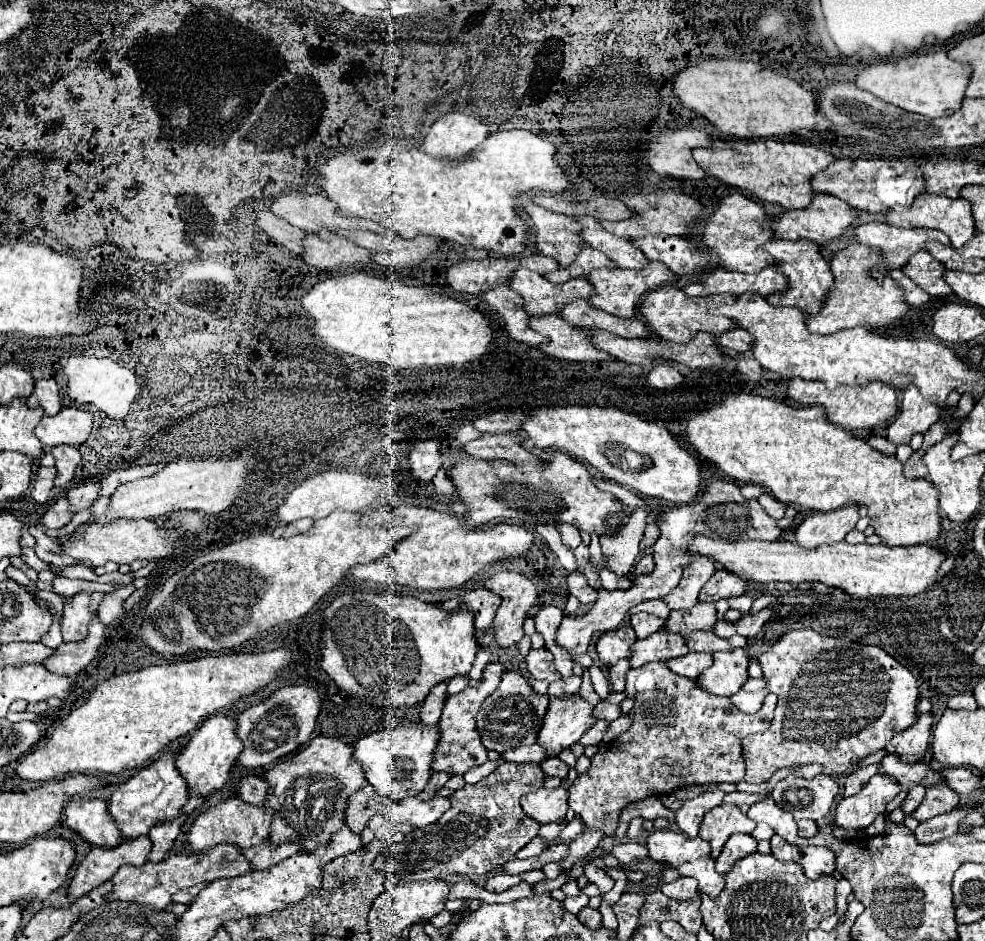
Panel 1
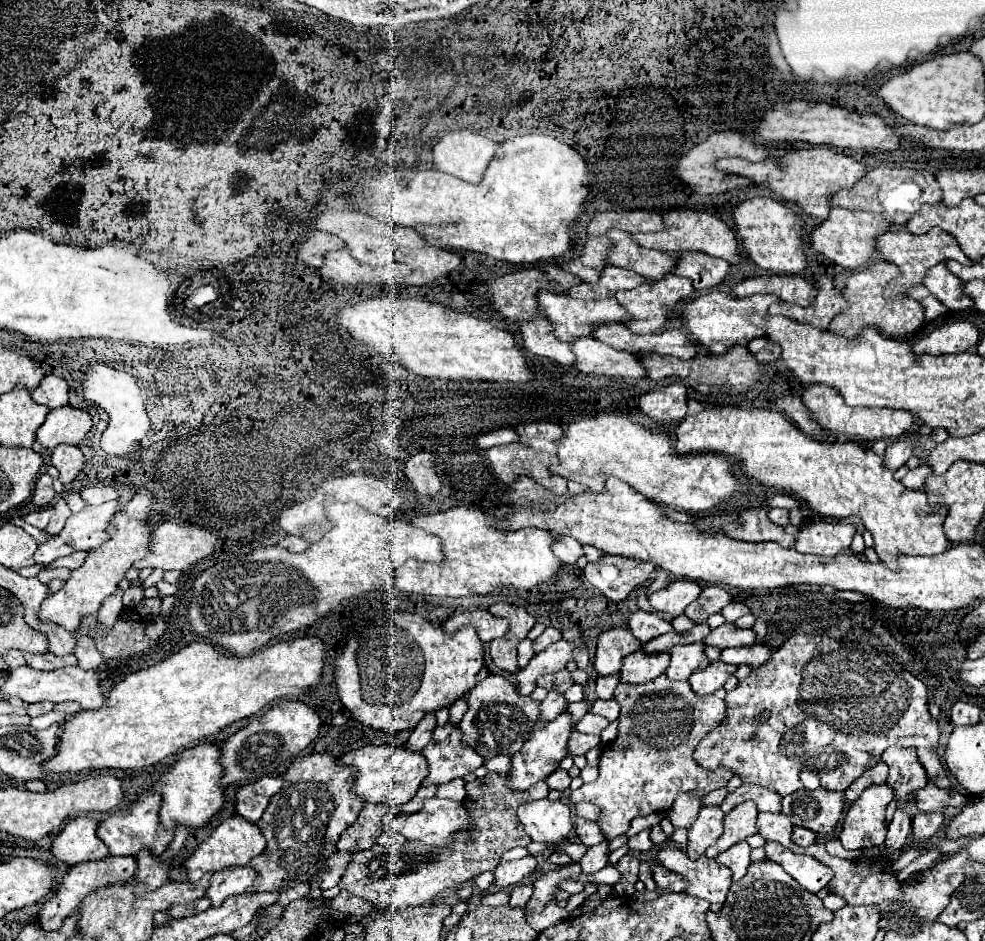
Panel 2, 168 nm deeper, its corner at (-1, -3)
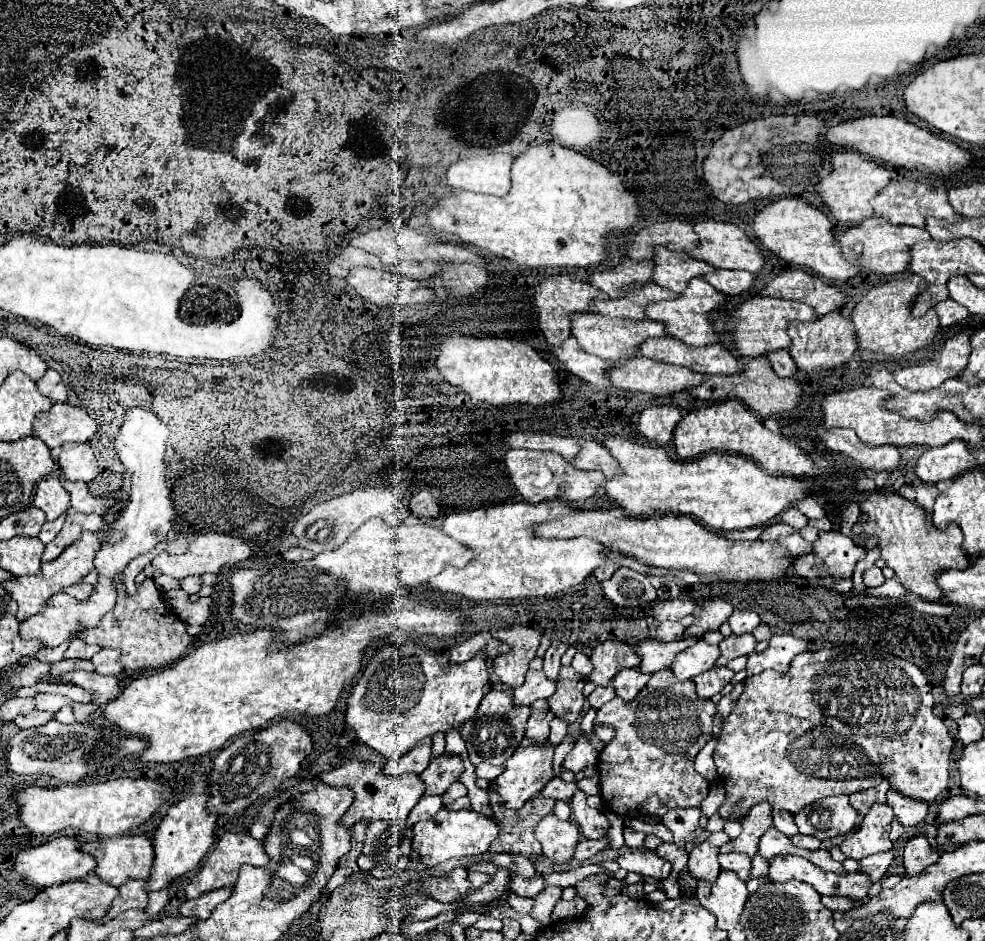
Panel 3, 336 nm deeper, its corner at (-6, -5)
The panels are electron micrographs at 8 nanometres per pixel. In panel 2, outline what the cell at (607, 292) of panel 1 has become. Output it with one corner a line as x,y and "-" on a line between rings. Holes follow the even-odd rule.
669,273
667,277
663,277
661,281
657,281
653,285
639,285
629,291
619,291
619,293
615,293
615,299
629,311
629,315
633,315
633,321
625,323
627,329
631,329
637,335
647,335
647,333
661,333
667,319
675,315
677,305
681,301
691,299
693,293
695,293
695,289
693,289
691,279

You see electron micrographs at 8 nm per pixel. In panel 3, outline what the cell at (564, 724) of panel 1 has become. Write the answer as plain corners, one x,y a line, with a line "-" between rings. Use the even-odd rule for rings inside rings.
522,741
520,747
516,749
516,753
504,763
504,773
500,777
496,777
496,781
492,783
492,789
500,793
502,801
510,809
520,809
530,797
538,795
542,791
542,787
554,777
554,769
552,769
554,749
556,749
556,745
552,745
550,741
546,741
542,745
536,745
536,743
526,745
526,741

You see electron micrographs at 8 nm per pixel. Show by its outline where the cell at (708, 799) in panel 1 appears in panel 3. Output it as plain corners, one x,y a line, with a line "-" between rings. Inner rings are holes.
716,831
710,833
710,837
696,845
690,851
690,859
688,859
688,871
692,873
692,877
696,879
716,879
720,873
720,863
718,863
718,849
720,845
728,843
730,837
724,831

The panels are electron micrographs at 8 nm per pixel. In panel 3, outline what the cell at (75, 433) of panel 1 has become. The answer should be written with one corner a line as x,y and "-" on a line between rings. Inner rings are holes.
70,403
52,405
50,413
42,413
36,419
34,435
42,439
50,449
62,443
86,443
96,433
96,421
84,411

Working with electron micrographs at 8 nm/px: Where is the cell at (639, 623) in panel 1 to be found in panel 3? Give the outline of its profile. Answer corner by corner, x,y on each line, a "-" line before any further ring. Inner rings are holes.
664,621
658,623
654,629
650,629
648,637
660,641
680,641
684,637
684,627
678,621

